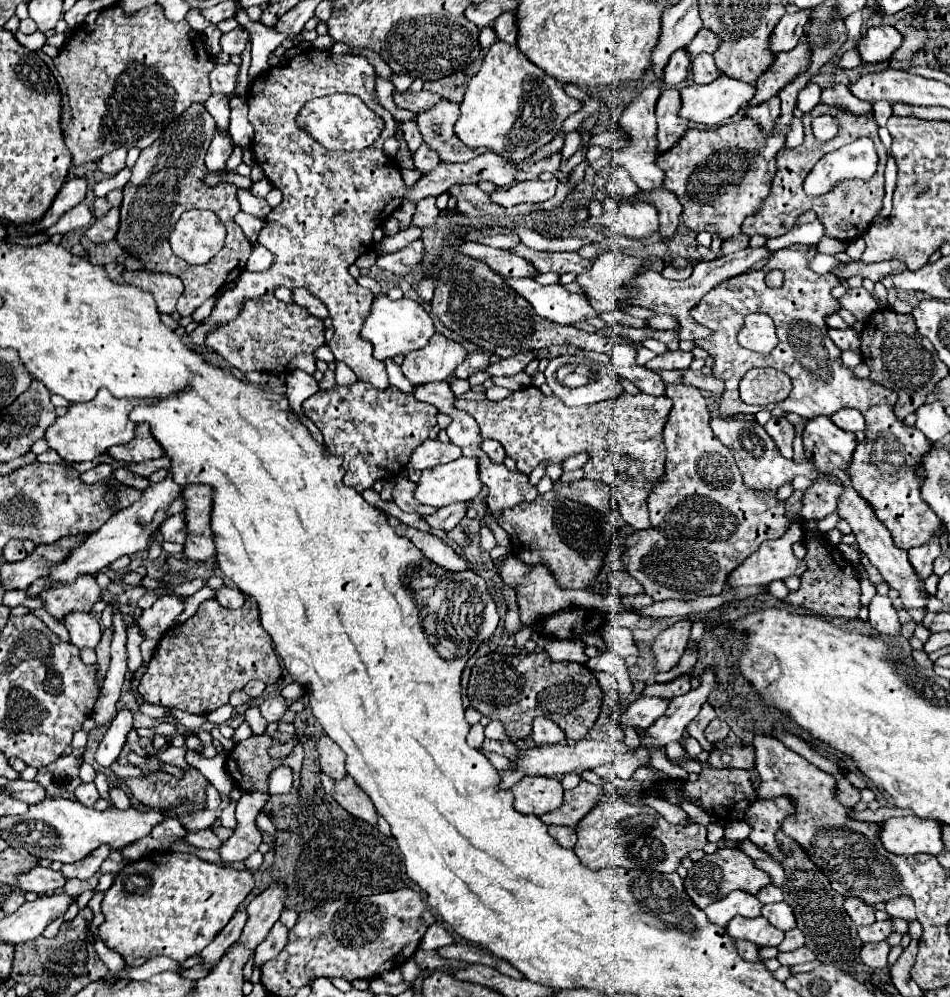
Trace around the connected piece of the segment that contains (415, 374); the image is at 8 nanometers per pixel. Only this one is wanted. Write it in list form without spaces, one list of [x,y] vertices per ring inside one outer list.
[[[434,333],[424,349],[408,353],[400,365],[404,377],[412,385],[426,385],[432,381],[447,381],[466,357],[466,349],[460,343]]]

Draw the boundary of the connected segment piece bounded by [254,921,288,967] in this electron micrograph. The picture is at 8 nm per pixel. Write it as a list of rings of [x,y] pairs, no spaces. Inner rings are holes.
[[[276,921],[274,927],[270,929],[270,933],[266,935],[266,939],[256,947],[256,953],[254,953],[256,967],[262,967],[266,961],[276,957],[286,945],[286,937],[288,937],[286,927],[280,921]]]

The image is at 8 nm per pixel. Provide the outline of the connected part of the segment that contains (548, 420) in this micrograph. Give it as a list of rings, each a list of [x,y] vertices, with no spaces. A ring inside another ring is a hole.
[[[530,385],[514,391],[502,401],[466,401],[460,397],[454,401],[454,407],[470,413],[478,423],[480,437],[496,439],[524,473],[530,473],[544,459],[550,463],[562,463],[572,453],[590,453],[592,459],[584,467],[586,479],[604,481],[612,487],[614,497],[628,495],[628,501],[620,501],[620,497],[616,501],[622,519],[634,529],[648,529],[650,519],[646,499],[650,495],[650,485],[654,485],[664,471],[666,447],[662,441],[662,429],[672,409],[672,401],[666,395],[622,393],[616,399],[584,405],[582,409],[552,409],[548,407],[552,403],[562,401],[554,395],[546,397],[538,387]],[[624,475],[628,475],[630,481],[624,481]]]

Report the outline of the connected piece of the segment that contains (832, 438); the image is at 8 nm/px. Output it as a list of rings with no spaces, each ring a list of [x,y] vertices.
[[[812,417],[804,427],[804,449],[810,465],[826,475],[834,469],[848,469],[856,447],[856,435],[838,429],[828,417]]]

